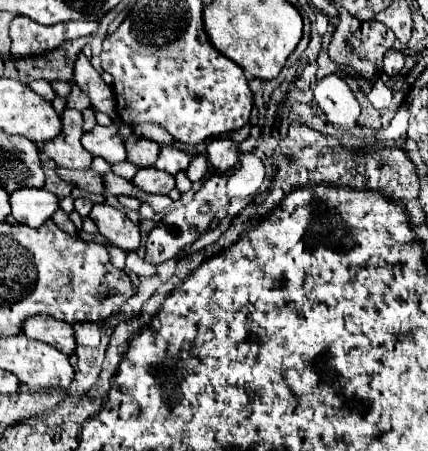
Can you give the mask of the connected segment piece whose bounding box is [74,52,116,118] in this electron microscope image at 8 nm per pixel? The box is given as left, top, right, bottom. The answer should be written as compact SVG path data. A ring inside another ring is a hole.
M80 52L74 64L74 82L90 96L94 110L100 110L108 114L110 118L116 118L112 88L100 78L100 74L92 68L90 60Z

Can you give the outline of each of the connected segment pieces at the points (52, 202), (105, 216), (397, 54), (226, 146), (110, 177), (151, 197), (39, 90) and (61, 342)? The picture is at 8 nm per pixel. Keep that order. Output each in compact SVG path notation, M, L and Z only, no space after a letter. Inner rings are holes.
M22 188L10 196L12 216L26 226L42 226L56 210L58 198L44 188Z
M94 204L90 218L98 224L100 234L112 242L114 246L132 252L140 246L140 228L134 224L124 212L106 206L106 204Z
M390 48L390 52L386 52L382 70L384 70L388 76L398 76L402 68L404 68L404 54L402 54L400 50L396 50L396 48Z
M216 138L210 140L206 146L206 156L214 172L224 174L226 170L234 168L238 162L238 144L228 138Z
M114 172L106 174L106 192L114 194L114 196L128 194L128 196L136 198L136 188L134 188L132 180L126 180L126 178L122 178L122 176L114 174Z
M142 194L142 202L152 206L154 212L162 212L164 208L168 208L172 204L172 200L168 196L162 196L162 194Z
M34 80L34 82L30 82L28 86L30 86L30 88L34 88L34 92L36 92L36 94L40 94L42 98L46 98L46 100L54 100L54 96L56 96L48 80Z
M30 318L30 322L26 322L24 334L28 338L34 338L58 348L66 356L76 354L74 328L66 326L66 322L54 322L54 318Z

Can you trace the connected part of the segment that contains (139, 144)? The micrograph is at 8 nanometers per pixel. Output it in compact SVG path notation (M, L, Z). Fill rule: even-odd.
M132 134L126 140L126 150L128 150L128 160L138 162L138 166L154 166L160 154L160 146L144 136Z

